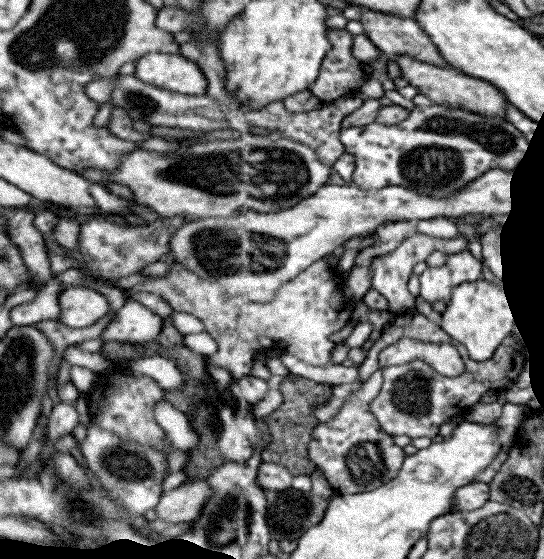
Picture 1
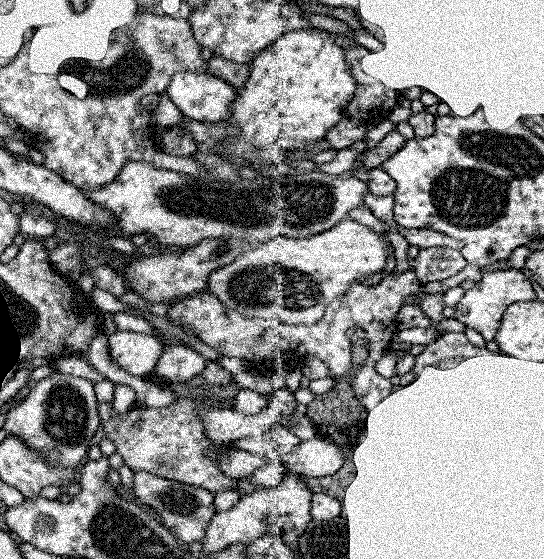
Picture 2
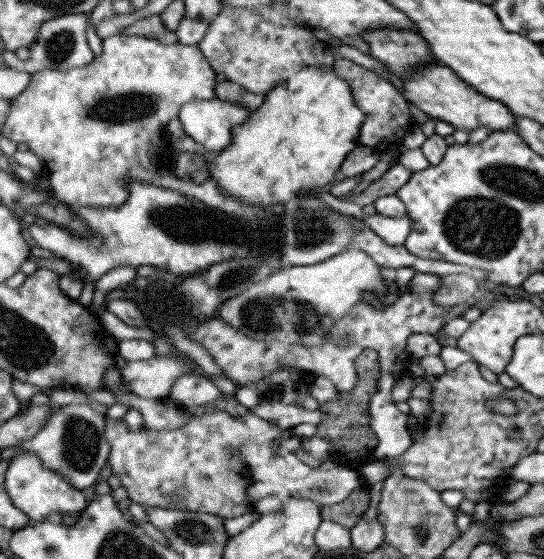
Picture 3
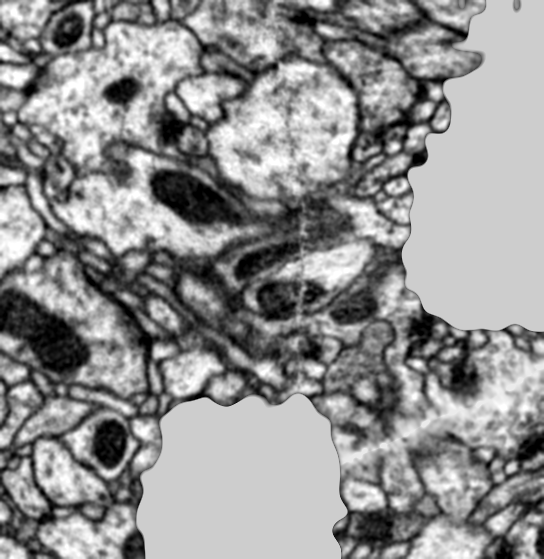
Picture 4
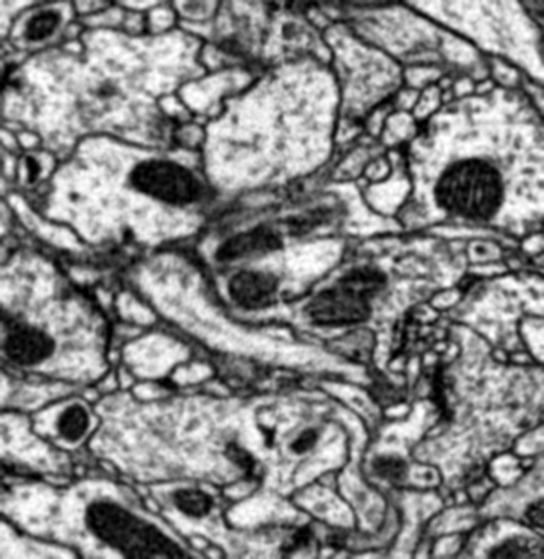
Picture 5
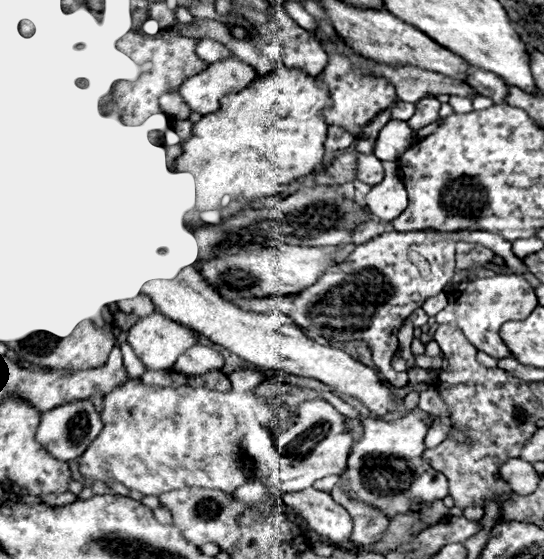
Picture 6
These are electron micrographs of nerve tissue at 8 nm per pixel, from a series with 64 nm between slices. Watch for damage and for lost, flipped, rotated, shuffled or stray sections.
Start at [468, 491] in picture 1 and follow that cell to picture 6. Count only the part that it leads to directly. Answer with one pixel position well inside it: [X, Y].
[450, 557]

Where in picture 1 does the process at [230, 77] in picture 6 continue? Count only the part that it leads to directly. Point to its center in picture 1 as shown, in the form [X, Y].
[170, 72]

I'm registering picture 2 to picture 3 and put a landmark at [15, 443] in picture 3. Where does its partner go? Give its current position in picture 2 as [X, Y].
[6, 418]

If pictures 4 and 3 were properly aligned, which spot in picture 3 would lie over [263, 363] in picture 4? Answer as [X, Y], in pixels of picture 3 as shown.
[246, 379]

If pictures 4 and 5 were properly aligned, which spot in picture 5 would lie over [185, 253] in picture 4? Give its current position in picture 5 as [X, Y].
[163, 237]

